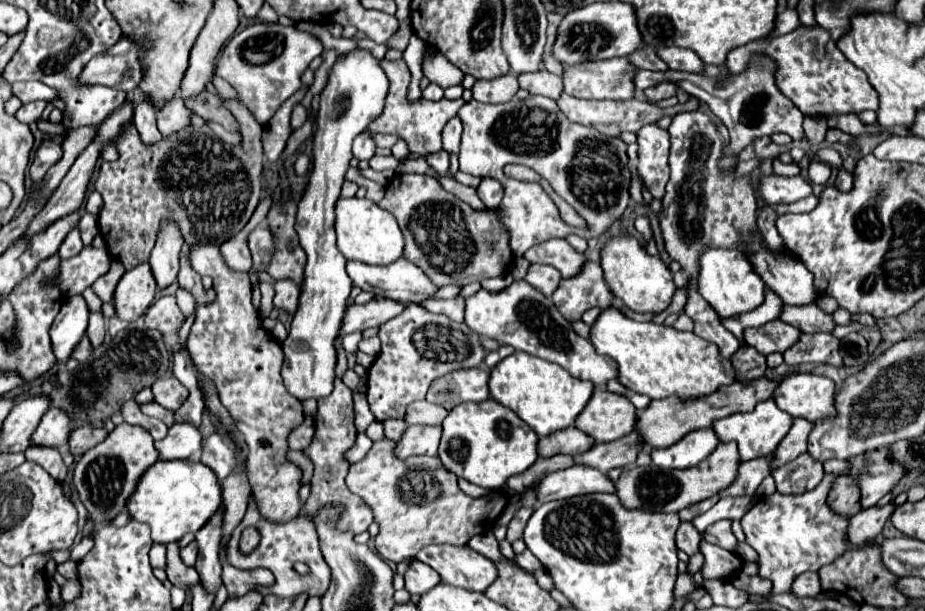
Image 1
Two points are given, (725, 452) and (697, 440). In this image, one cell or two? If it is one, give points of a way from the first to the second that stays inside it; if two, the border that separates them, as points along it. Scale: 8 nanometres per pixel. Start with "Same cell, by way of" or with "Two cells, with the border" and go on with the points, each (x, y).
Two cells, with the border (652, 465), (655, 468), (664, 470), (682, 470), (695, 467), (704, 459), (709, 458), (721, 442)

